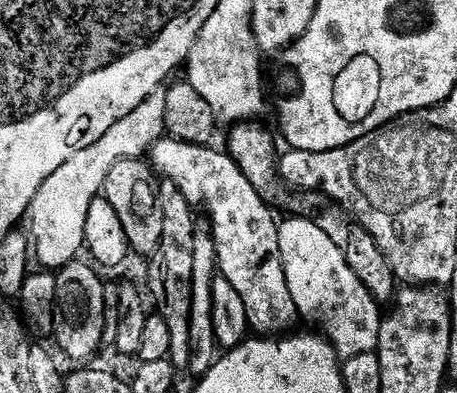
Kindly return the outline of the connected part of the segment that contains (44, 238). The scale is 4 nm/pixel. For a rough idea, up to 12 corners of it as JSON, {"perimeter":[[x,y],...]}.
{"perimeter":[[159,88],[60,164],[30,205],[32,254],[54,272],[120,160],[166,134]]}

